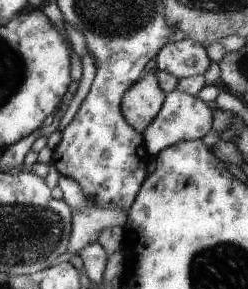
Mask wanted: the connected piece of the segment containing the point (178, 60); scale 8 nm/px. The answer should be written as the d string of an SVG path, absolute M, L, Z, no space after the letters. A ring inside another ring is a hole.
M191 38L167 42L156 60L160 71L167 71L179 80L204 74L212 62L206 47Z

